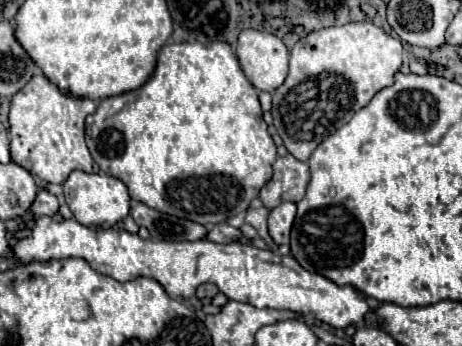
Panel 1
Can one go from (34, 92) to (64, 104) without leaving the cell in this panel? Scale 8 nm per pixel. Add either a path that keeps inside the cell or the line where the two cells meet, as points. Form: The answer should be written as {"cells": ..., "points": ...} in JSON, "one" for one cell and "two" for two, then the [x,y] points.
{"cells":"one","points":[[50,95]]}

